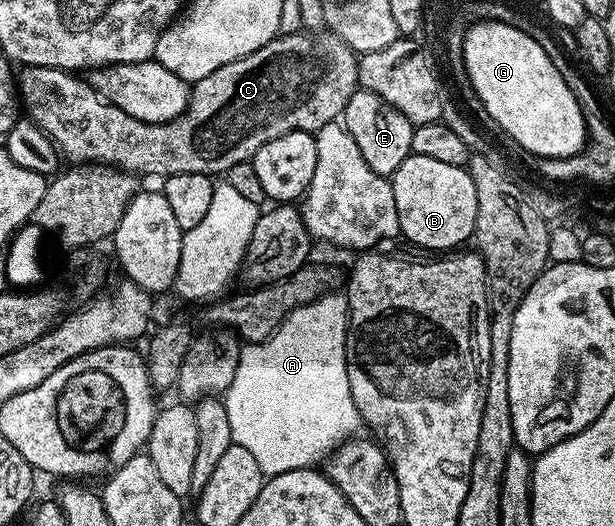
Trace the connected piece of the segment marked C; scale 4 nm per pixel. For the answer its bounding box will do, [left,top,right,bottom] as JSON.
[17,30,360,177]

